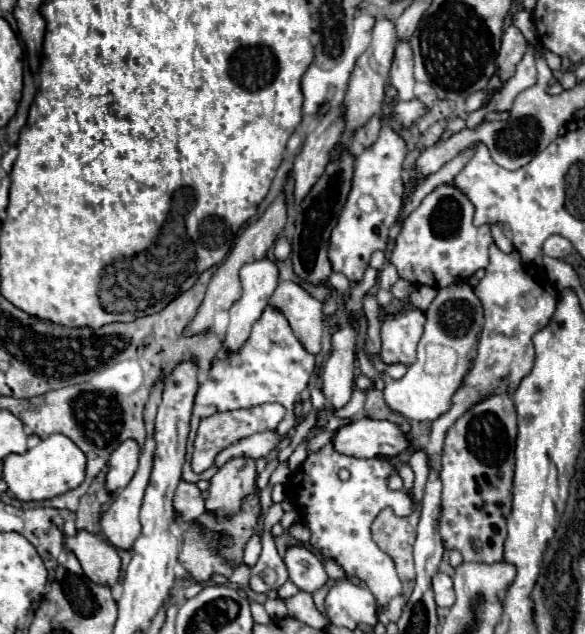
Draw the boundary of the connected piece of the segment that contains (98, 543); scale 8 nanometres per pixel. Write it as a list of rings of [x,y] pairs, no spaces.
[[[78,530],[76,536],[66,538],[68,548],[76,554],[84,574],[100,586],[112,588],[120,578],[120,556],[100,536]]]

